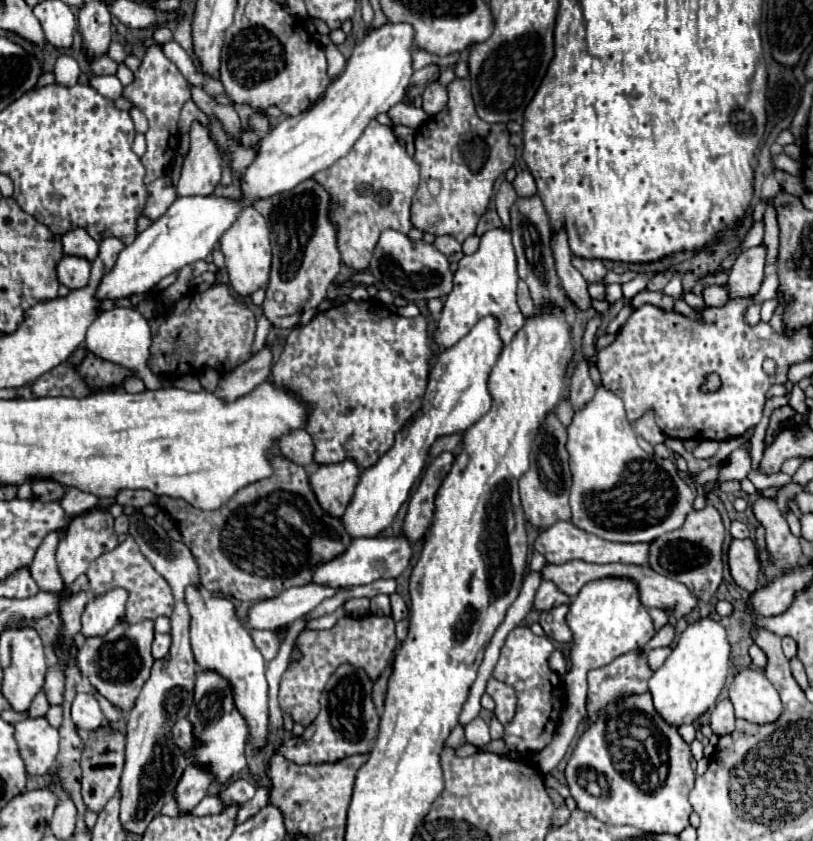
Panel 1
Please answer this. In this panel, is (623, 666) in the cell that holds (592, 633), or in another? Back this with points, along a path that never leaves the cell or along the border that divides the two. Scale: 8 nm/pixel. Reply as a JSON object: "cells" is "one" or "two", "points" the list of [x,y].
{"cells":"two","points":[[586,719],[587,674],[594,669],[609,665],[614,659],[630,651],[643,649]]}

